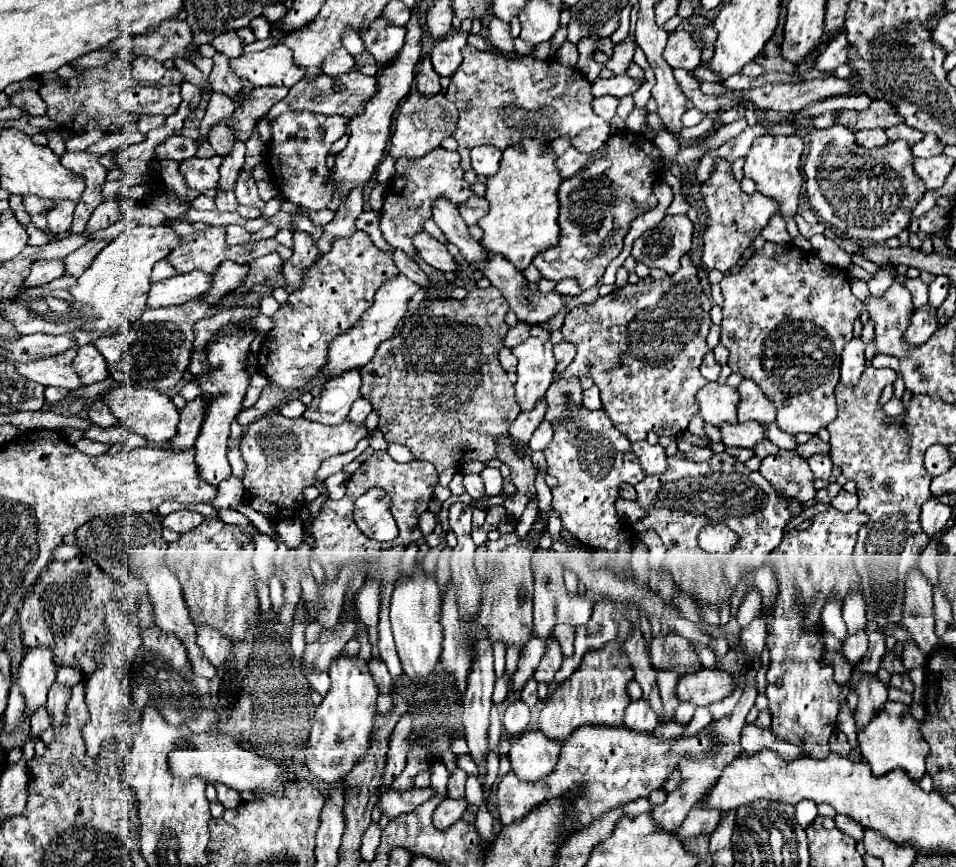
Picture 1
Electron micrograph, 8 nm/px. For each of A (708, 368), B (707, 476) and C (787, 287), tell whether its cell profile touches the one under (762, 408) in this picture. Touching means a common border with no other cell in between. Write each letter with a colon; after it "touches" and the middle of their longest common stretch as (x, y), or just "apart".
A: apart
B: apart
C: touches (765, 395)

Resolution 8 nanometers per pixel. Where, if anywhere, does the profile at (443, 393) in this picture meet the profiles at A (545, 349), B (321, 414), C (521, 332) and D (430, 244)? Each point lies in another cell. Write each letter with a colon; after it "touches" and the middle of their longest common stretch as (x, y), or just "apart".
A: touches (515, 399)
B: touches (360, 382)
C: touches (505, 337)
D: apart

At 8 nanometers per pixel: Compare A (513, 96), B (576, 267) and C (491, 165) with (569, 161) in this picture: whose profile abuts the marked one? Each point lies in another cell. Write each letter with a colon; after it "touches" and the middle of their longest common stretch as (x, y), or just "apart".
A: touches (586, 152)
B: touches (589, 163)
C: apart

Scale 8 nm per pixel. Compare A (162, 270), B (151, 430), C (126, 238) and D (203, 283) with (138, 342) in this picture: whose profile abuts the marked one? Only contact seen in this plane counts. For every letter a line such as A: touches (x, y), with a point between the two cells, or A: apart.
A: apart
B: touches (143, 386)
C: touches (127, 325)
D: touches (172, 305)

